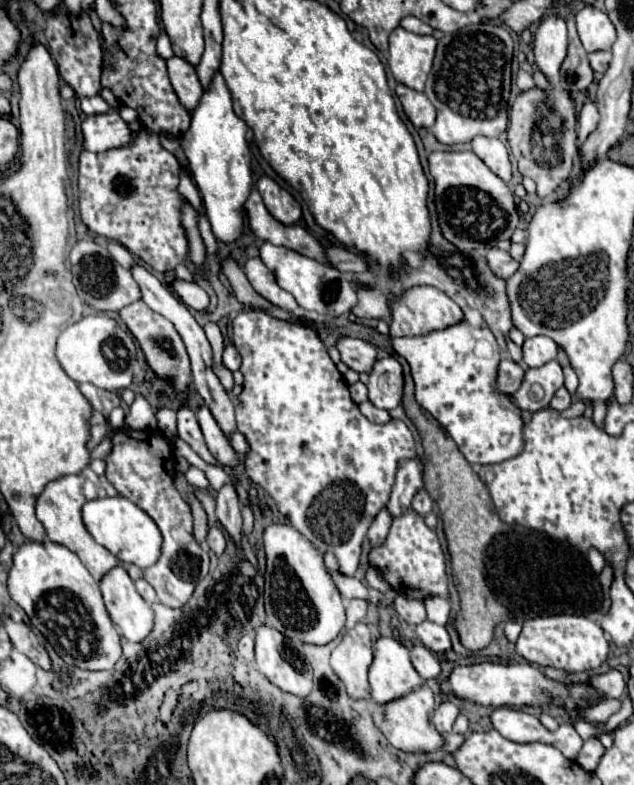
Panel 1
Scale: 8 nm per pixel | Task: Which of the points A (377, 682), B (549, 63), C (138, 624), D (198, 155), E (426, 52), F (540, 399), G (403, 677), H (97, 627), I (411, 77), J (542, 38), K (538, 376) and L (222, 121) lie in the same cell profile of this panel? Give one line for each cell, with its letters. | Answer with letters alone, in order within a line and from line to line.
A G
B J
C
D L
E I
F K
H

